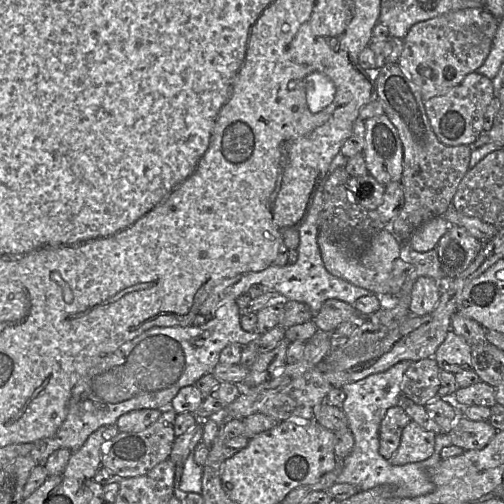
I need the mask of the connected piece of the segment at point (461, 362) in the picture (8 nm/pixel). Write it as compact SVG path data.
M449 330L444 341L437 348L433 358L441 370L453 374L471 369L472 351L466 340Z

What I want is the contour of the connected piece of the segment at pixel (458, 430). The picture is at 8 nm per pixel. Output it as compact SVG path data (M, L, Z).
M461 412L448 435L452 445L468 451L484 448L496 432L497 430L488 421L472 421L464 417Z

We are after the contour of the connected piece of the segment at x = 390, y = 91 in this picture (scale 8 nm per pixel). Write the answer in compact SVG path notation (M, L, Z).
M386 63L376 79L378 99L385 114L397 128L403 145L403 172L400 182L404 205L390 224L390 231L402 243L428 220L443 216L451 206L459 183L470 169L472 148L469 145L448 146L434 133L419 88L406 76L398 63Z

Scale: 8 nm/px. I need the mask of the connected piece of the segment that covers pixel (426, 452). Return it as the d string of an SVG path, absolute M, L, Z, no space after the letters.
M411 420L402 431L399 447L388 461L404 465L428 459L434 453L435 436Z

